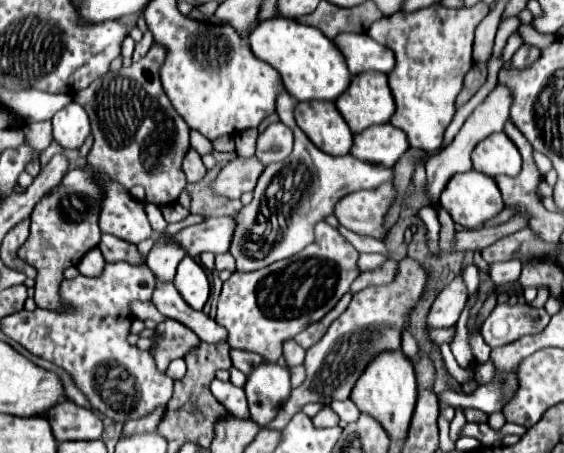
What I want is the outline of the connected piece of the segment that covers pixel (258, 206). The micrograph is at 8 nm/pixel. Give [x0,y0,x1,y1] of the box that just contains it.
[230,92,392,270]

